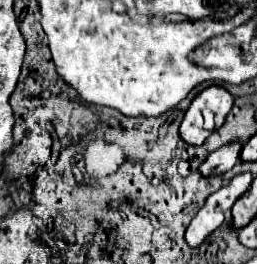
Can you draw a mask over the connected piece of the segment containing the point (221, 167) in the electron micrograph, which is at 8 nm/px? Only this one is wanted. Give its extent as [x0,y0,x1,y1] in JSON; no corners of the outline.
[197,141,241,177]

